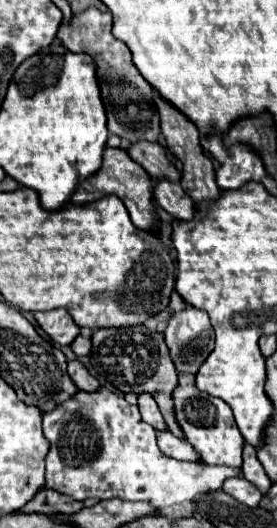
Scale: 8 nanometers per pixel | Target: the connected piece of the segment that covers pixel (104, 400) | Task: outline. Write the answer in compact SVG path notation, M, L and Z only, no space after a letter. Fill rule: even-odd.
M99 387L95 393L79 391L75 397L59 403L53 411L43 413L43 435L51 443L45 473L47 487L57 493L71 495L73 499L79 501L87 497L99 497L99 499L123 497L127 501L151 501L157 509L163 509L175 503L191 501L197 495L217 491L221 489L227 477L241 475L241 469L233 467L211 467L205 463L195 465L165 457L157 447L155 431L147 423L143 423L137 405L129 405L123 397L117 397L105 387Z

